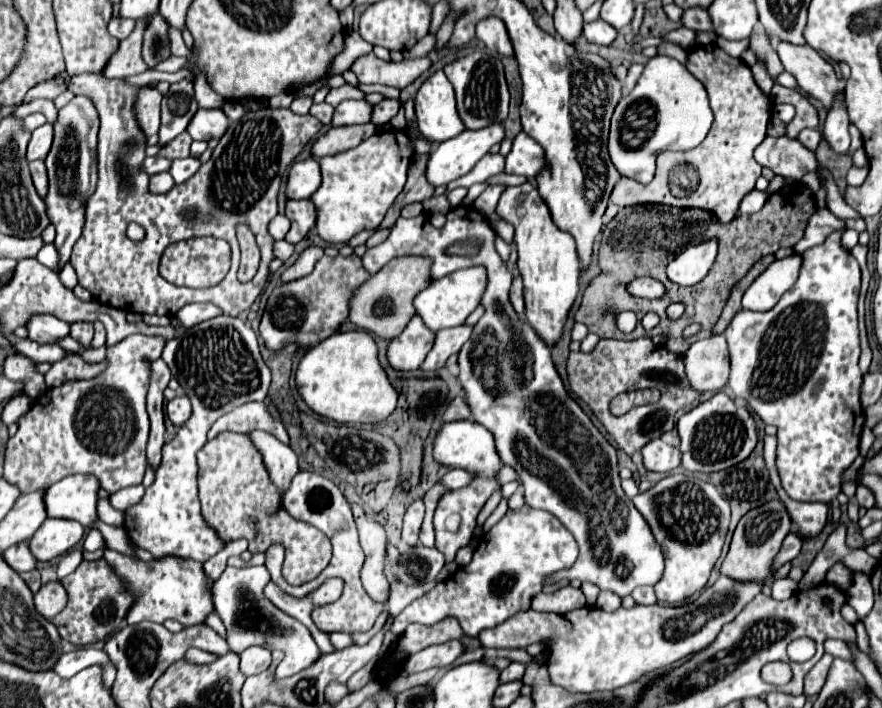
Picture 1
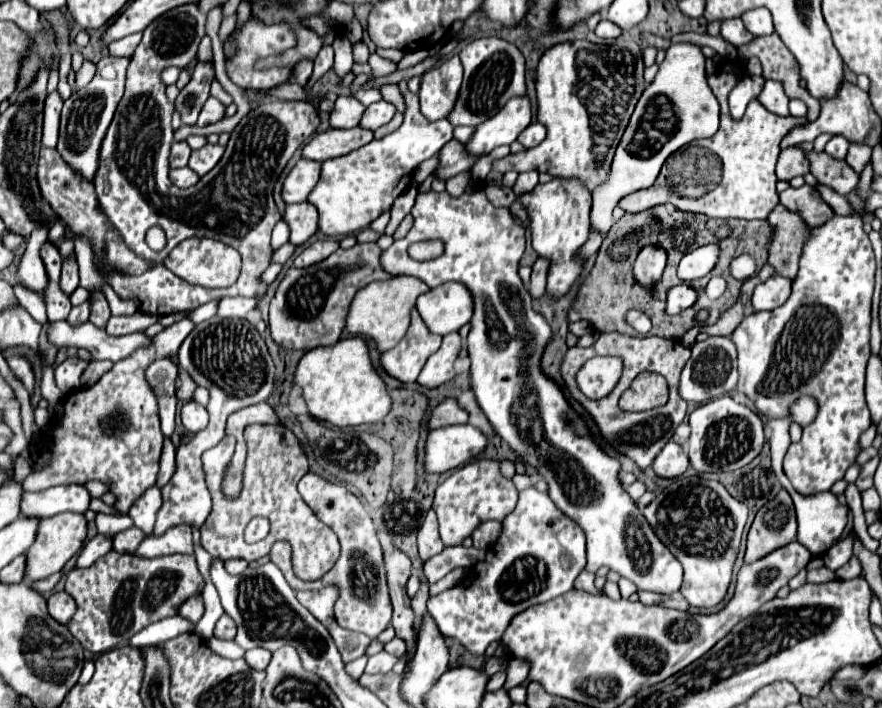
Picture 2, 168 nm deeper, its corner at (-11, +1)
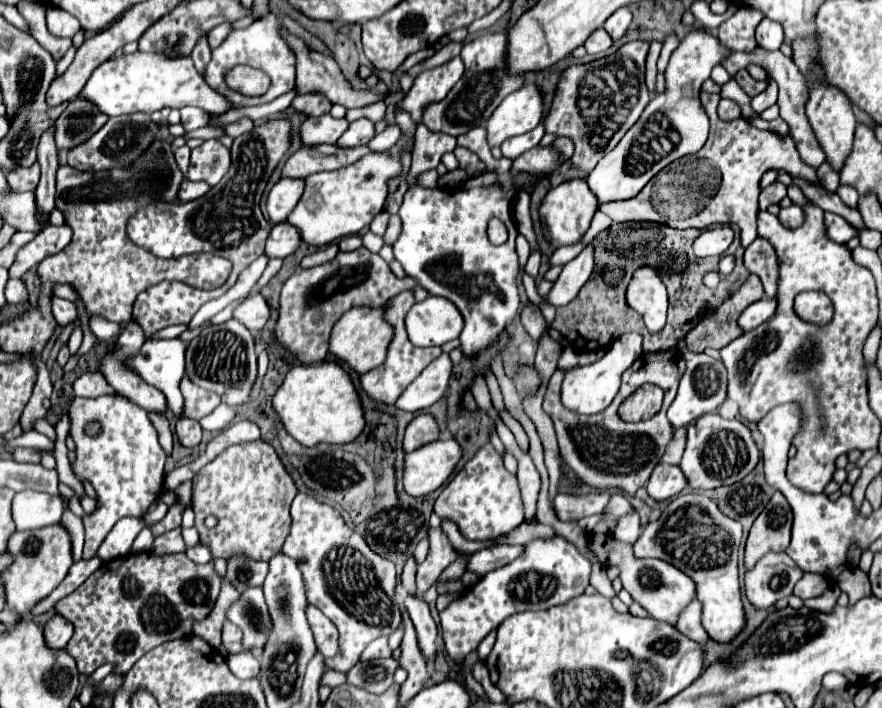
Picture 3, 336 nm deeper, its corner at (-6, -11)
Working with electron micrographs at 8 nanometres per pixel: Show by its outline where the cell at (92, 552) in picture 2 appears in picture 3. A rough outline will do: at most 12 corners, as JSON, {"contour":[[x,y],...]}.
{"contour":[[135,517],[121,519],[95,557],[125,557],[145,527]]}

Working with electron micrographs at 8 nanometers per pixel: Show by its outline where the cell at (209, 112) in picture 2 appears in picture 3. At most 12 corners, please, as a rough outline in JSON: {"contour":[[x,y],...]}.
{"contour":[[197,107],[181,109],[187,131],[207,127],[211,115]]}

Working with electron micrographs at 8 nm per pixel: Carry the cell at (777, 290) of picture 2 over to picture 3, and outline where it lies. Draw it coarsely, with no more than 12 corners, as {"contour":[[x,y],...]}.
{"contour":[[755,301],[739,317],[743,331],[771,319],[777,301]]}

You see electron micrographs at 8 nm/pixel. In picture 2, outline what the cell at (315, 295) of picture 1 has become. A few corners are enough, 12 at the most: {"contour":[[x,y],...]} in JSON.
{"contour":[[376,243],[290,267],[270,303],[286,349],[334,345],[358,289],[392,275]]}

